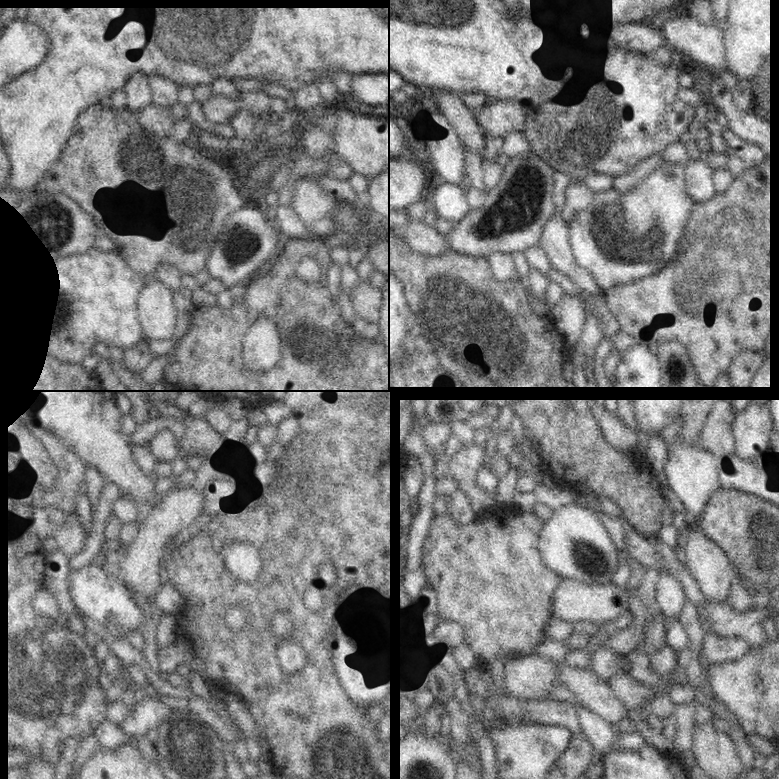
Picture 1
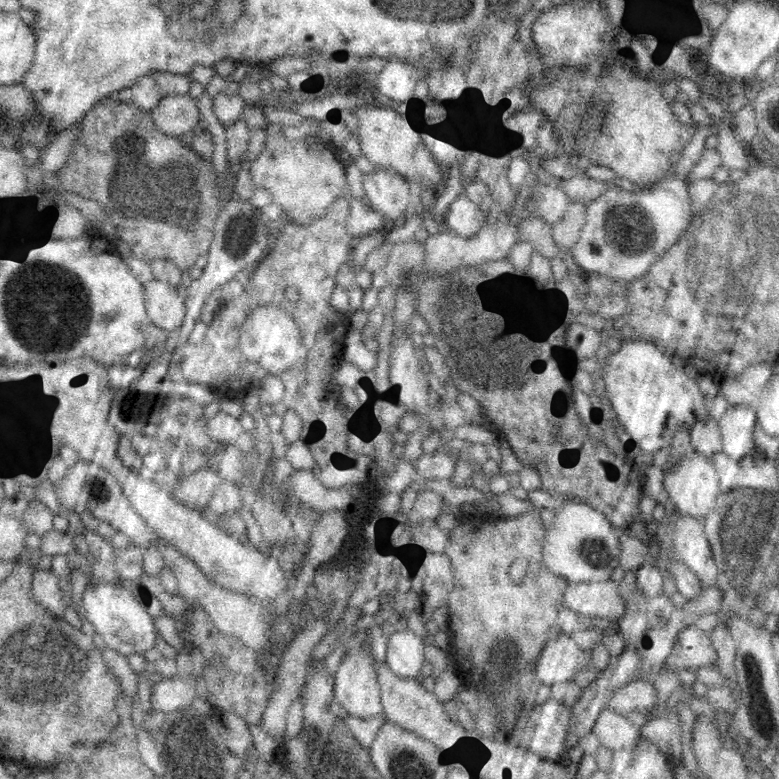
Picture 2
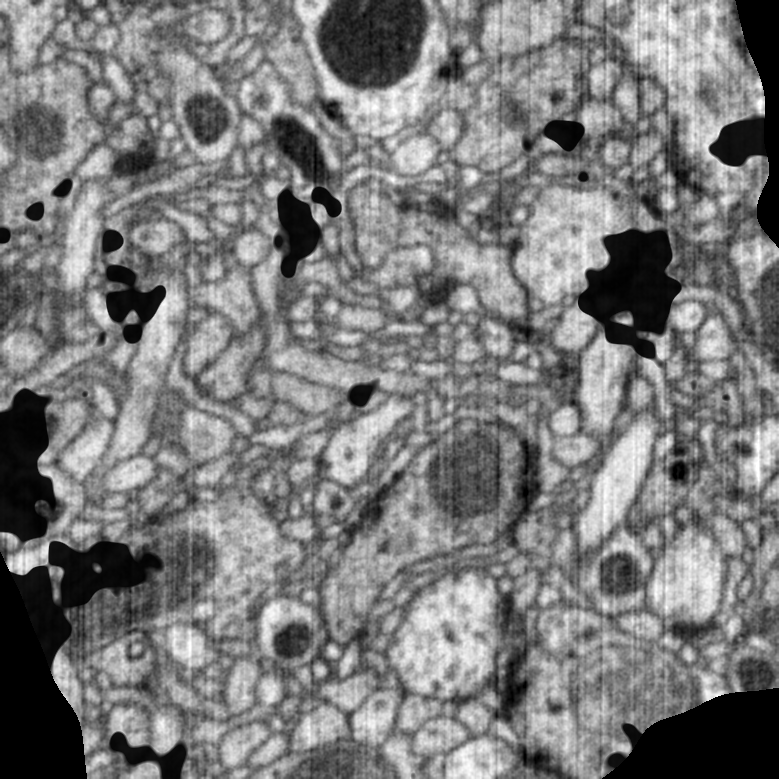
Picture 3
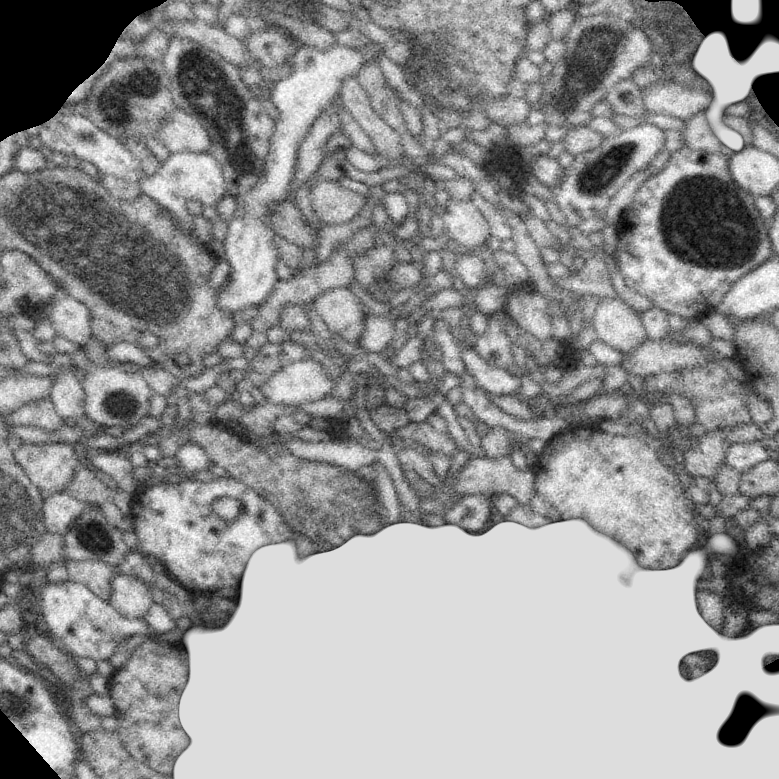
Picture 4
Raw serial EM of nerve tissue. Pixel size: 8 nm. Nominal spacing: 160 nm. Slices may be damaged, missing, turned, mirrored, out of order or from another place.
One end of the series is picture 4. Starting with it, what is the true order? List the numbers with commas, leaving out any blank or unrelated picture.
4, 3, 2, 1

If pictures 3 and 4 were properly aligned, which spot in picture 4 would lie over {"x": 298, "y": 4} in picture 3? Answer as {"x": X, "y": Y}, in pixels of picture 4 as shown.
{"x": 699, "y": 143}

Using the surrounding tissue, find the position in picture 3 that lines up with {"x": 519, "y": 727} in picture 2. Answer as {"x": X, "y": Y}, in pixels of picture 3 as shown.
{"x": 101, "y": 607}

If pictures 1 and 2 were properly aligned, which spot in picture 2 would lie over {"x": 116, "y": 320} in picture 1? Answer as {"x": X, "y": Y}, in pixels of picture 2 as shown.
{"x": 118, "y": 313}

